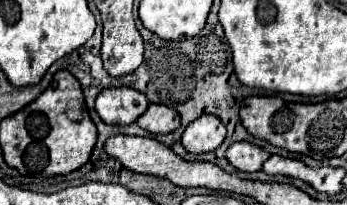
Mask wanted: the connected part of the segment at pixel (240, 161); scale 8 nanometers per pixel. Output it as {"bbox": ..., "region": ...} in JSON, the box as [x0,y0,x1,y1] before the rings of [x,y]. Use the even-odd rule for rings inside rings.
{"bbox":[226,141,270,171],"region":[[[240,141],[240,143],[232,143],[226,151],[226,159],[238,169],[238,171],[260,171],[262,163],[270,157],[270,153],[266,153],[264,149]]]}

